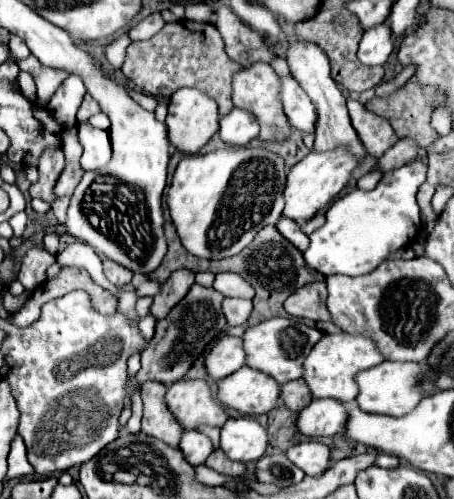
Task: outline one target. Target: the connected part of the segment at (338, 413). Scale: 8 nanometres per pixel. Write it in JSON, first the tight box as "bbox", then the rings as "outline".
{"bbox":[297,398,347,438],"outline":[[[325,398],[313,400],[303,412],[299,412],[297,426],[305,436],[321,438],[321,436],[335,436],[345,430],[347,422],[347,404],[341,400]]]}

